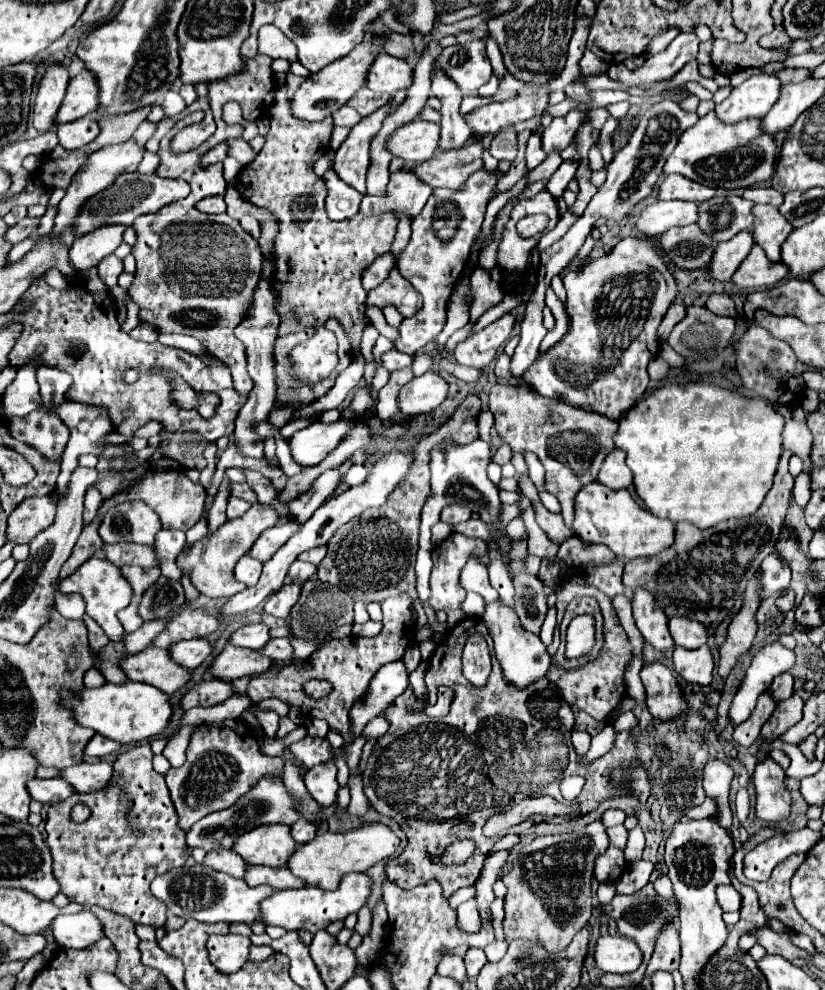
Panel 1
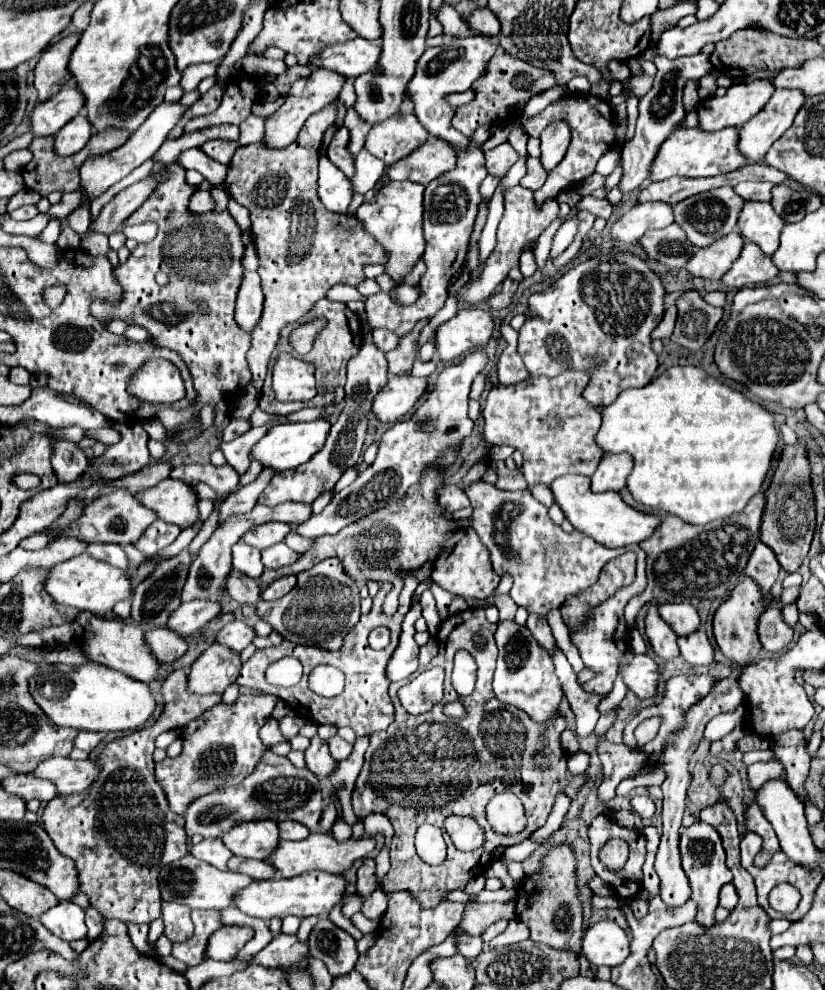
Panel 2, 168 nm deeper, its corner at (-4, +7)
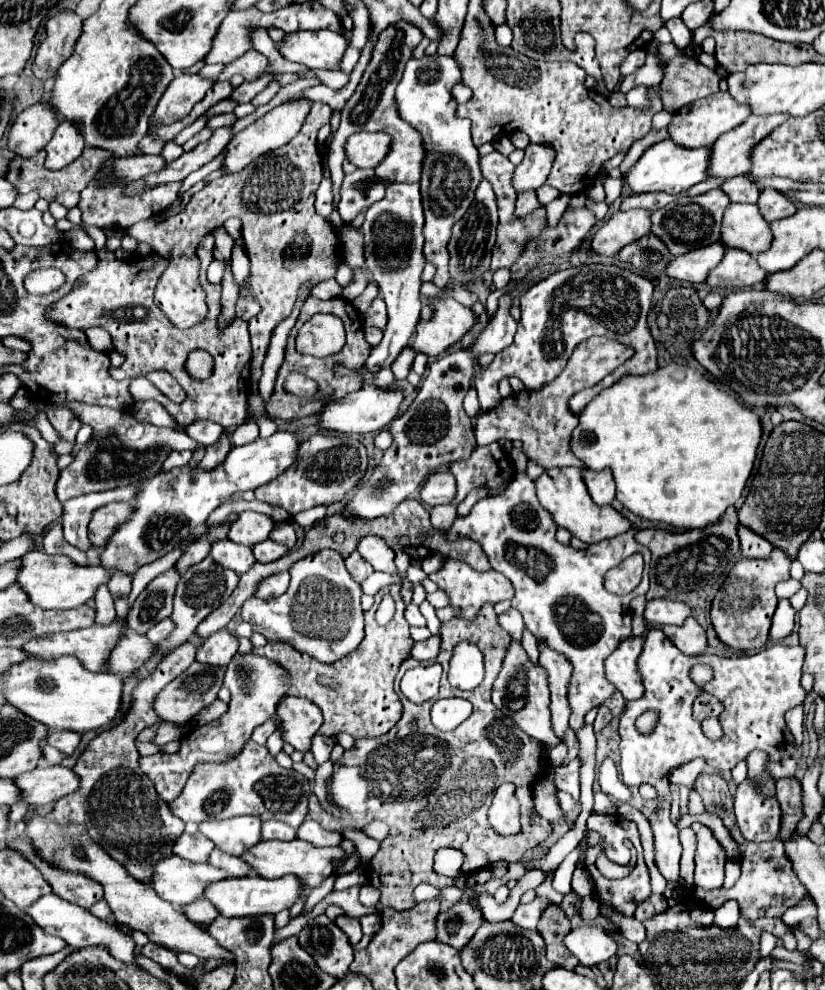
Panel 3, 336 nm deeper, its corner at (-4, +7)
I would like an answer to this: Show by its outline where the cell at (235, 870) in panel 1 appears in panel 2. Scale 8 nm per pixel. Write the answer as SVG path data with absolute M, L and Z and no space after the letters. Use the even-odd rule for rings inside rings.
M203 839L201 843L191 847L191 855L215 865L217 869L227 869L227 861L233 857L233 853L223 845L221 839Z

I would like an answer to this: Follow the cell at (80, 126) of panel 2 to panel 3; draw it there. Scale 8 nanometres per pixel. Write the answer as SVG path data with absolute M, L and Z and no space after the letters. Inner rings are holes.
M61 121L49 141L49 145L45 147L47 151L47 159L45 159L45 167L51 171L63 169L65 165L73 163L81 151L85 147L85 141L81 137L81 133L77 131L75 125L71 125L69 121Z

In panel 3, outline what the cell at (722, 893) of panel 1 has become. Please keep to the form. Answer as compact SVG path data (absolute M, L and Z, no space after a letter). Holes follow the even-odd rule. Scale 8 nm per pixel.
M725 901L721 907L715 909L715 919L713 925L721 929L733 929L739 921L739 907L735 901Z

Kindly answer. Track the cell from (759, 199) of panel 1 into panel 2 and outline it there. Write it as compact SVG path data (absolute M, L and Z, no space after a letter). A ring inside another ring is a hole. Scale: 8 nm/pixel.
M739 183L735 193L741 195L745 201L771 201L771 183Z

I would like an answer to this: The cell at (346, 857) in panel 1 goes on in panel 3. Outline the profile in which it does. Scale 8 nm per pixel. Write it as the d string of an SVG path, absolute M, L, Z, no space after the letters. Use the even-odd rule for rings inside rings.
M295 839L295 841L259 841L259 845L253 845L247 849L247 853L241 855L241 859L251 865L251 869L265 877L265 879L277 879L283 875L295 875L303 885L317 887L321 885L333 871L333 861L341 859L345 851L341 847L315 847L307 841Z

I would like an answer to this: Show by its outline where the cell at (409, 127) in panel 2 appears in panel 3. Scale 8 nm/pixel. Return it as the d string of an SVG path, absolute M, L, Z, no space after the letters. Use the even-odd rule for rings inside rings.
M355 133L345 141L345 155L357 169L371 169L381 163L391 145L385 133Z

